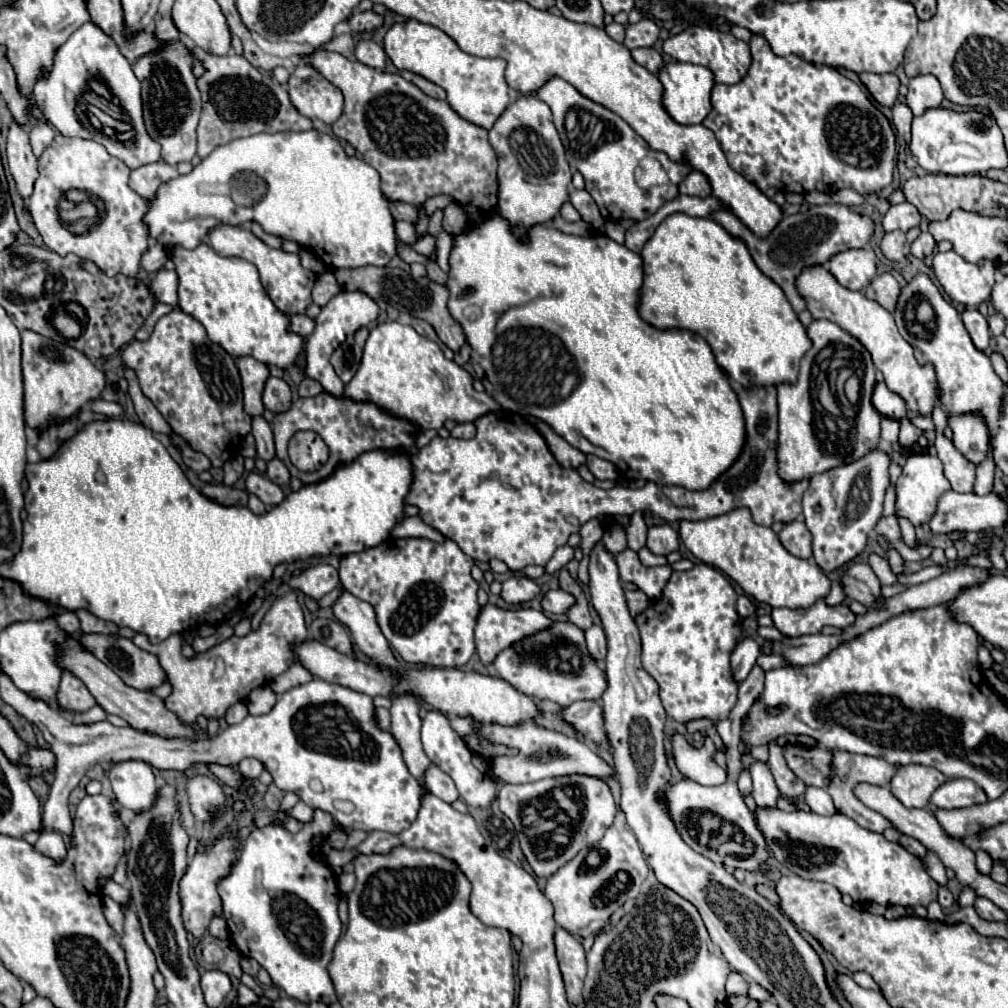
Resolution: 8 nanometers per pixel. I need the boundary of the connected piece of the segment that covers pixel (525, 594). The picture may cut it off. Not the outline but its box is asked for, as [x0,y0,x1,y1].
[501,574,539,604]

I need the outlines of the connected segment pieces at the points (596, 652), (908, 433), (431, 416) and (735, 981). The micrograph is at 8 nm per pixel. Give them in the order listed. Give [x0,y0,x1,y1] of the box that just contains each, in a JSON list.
[[585,618,607,662],[899,418,923,446],[345,322,501,430],[727,972,747,994]]

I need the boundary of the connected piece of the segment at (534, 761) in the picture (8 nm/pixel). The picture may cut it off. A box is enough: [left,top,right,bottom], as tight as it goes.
[449,716,615,784]

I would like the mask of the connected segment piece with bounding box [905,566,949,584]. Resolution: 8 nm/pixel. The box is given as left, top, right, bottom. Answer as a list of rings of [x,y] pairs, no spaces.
[[[927,566],[927,568],[923,568],[923,570],[915,572],[915,574],[907,574],[907,576],[905,576],[905,582],[907,582],[907,584],[923,584],[923,582],[927,582],[927,580],[931,580],[931,578],[937,578],[939,574],[943,574],[943,572],[947,572],[947,570],[949,570],[949,568]]]

